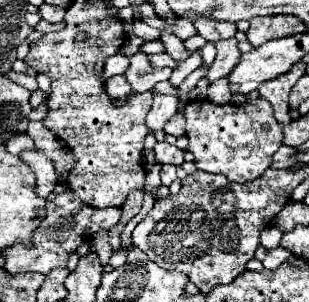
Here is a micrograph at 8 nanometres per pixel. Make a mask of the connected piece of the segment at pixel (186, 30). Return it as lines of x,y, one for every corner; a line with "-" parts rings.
180,18
170,26
170,30
172,30
172,34
174,34
174,36
178,36
180,40
186,40
186,38
190,38
190,36
194,36
194,34
196,34
194,24
192,24
192,22
188,22
188,20
180,20

